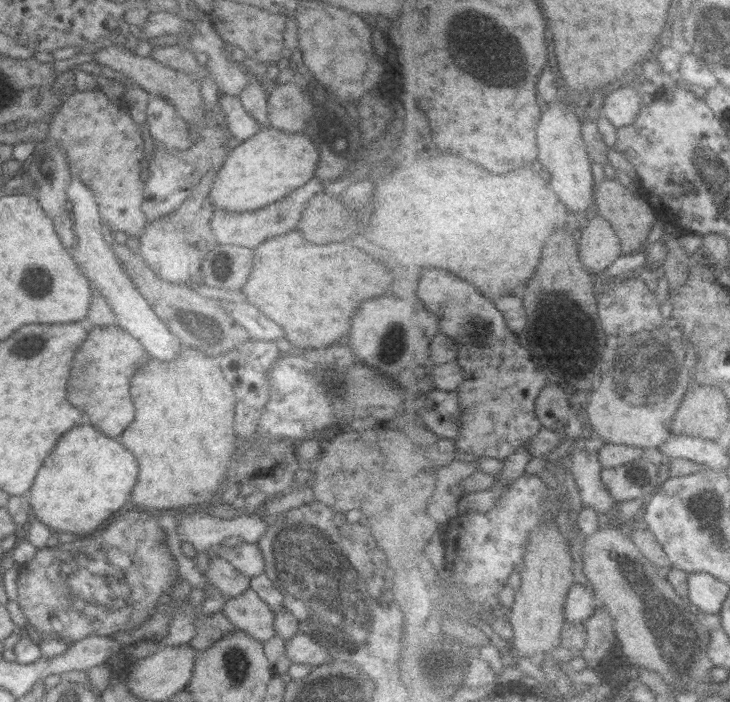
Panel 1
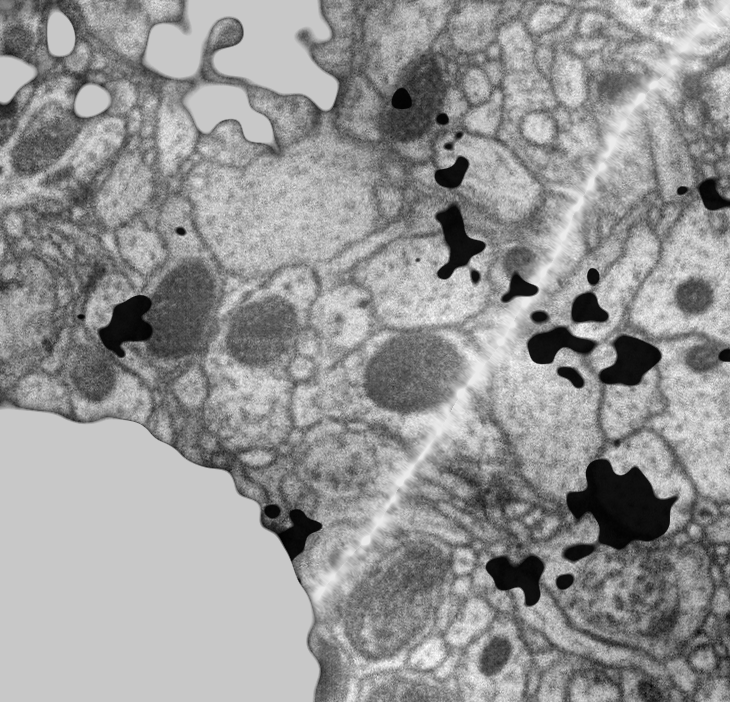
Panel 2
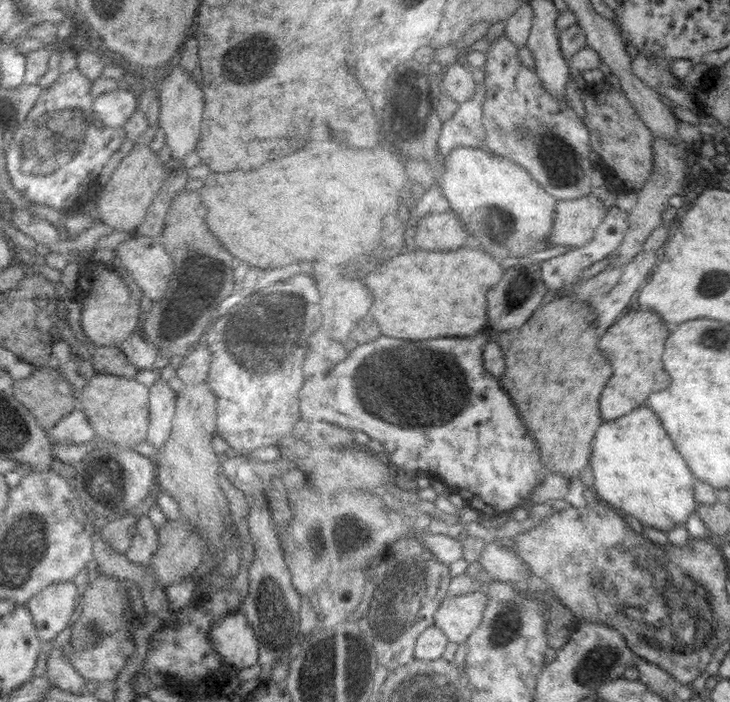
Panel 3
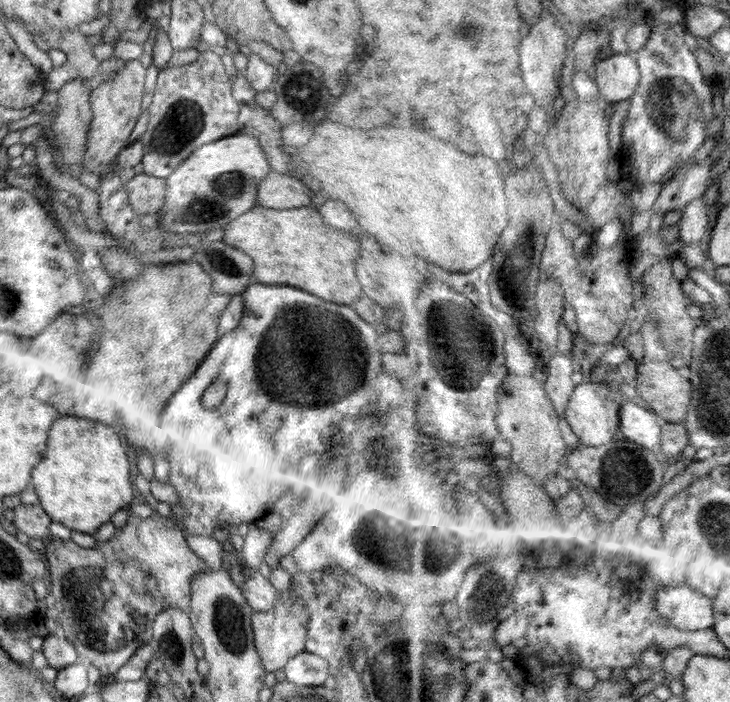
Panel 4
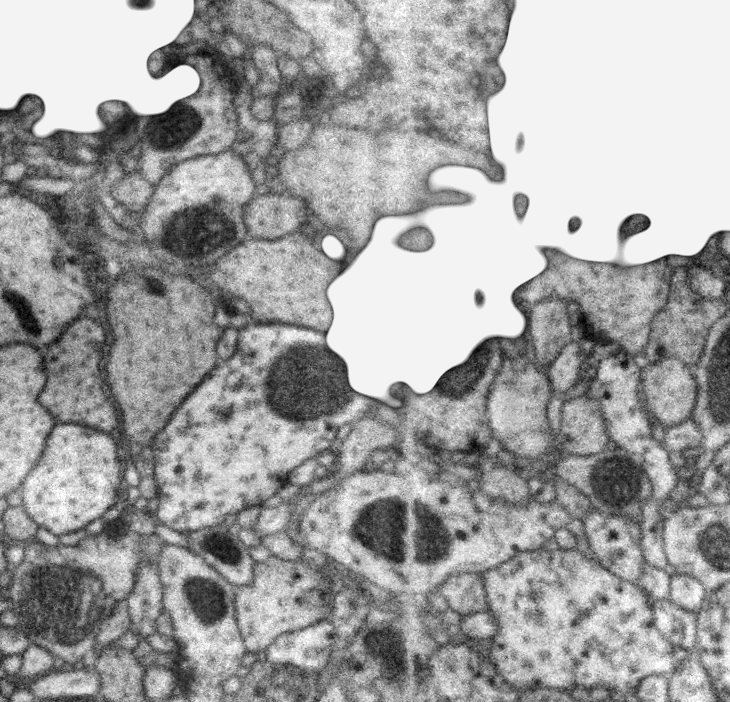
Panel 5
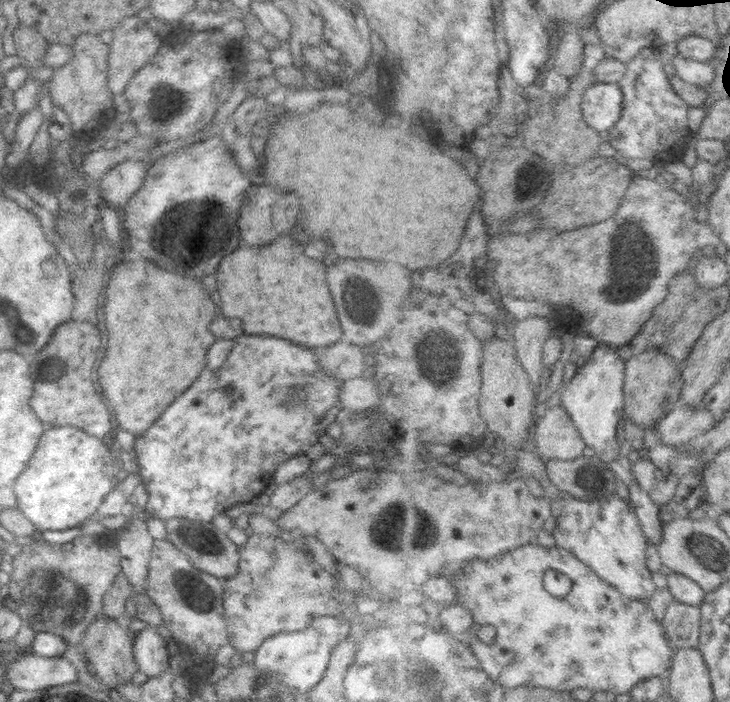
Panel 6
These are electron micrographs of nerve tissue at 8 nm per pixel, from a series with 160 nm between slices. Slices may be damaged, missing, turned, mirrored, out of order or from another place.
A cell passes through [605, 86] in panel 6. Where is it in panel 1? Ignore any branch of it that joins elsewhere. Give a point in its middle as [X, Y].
[622, 107]

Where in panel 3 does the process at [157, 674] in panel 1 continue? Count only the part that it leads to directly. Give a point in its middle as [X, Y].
[631, 695]

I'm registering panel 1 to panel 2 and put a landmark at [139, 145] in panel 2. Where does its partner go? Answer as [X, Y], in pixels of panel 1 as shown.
[595, 152]

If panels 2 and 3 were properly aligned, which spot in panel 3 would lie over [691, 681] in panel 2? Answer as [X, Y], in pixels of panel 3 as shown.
[716, 690]

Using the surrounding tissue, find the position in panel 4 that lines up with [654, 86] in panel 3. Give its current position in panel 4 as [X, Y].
[87, 72]

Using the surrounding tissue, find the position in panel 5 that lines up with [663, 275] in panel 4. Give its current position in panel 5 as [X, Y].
[693, 270]

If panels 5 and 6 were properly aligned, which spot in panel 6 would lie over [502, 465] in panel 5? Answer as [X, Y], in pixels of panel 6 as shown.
[499, 466]

